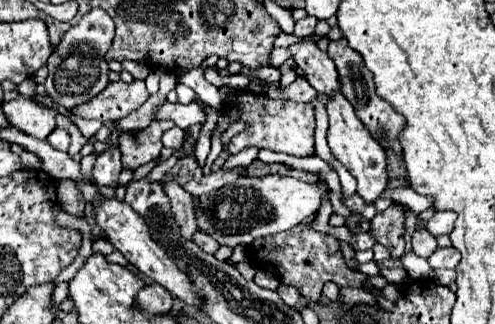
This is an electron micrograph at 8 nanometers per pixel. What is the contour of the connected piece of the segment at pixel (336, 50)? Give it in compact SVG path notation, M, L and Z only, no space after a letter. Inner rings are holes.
M345 38L333 40L329 42L329 50L327 50L329 58L335 62L337 72L339 72L339 80L341 80L341 88L343 88L343 96L351 102L351 106L355 108L357 116L361 118L361 122L371 130L371 134L379 140L381 132L387 134L389 142L393 142L393 146L397 146L397 154L401 154L401 144L397 142L397 134L401 132L401 126L405 124L403 116L399 112L393 110L393 106L389 102L385 102L383 98L377 96L375 92L375 82L373 82L373 74L371 70L367 70L367 66L363 64L363 58L359 52L355 52L349 42Z

